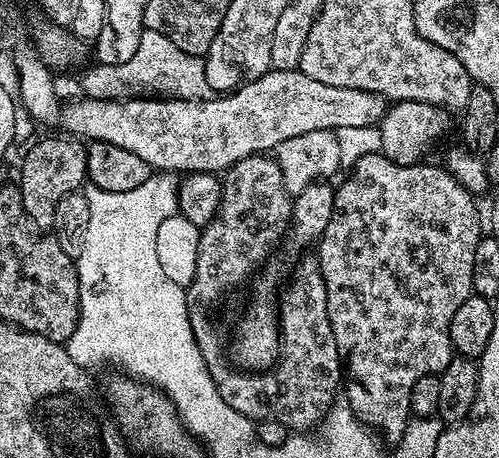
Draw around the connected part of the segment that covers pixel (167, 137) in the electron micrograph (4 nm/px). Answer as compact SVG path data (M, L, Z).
M270 69L265 74L260 75L259 78L242 82L236 89L230 90L225 94L229 95L221 95L218 99L210 97L199 100L179 99L176 97L129 97L122 101L121 99L86 99L78 97L74 103L69 103L66 107L64 104L60 108L59 127L65 130L62 132L68 133L73 137L80 137L85 141L110 143L111 145L119 145L123 149L131 149L131 153L135 153L135 157L143 157L143 161L147 161L149 168L157 173L192 173L194 171L221 173L231 165L243 161L243 157L272 152L283 141L287 141L287 137L299 137L303 133L311 133L312 131L336 132L337 128L341 126L376 127L385 115L387 106L387 100L384 95L367 93L367 89L339 89L339 85L323 85L323 81L315 81L315 77L307 77L307 73L303 73L299 69L295 71L275 71Z

